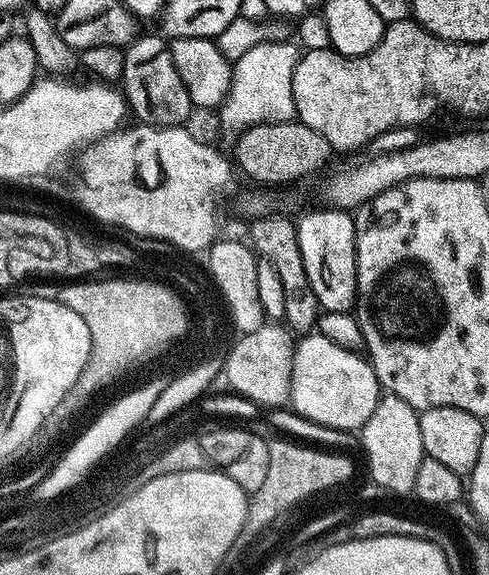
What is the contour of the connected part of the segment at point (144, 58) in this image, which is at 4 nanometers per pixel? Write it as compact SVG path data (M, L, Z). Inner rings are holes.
M135 38L134 42L125 48L120 90L139 124L162 128L181 127L189 120L192 112L188 89L176 71L169 50L158 51L163 40L142 38Z

